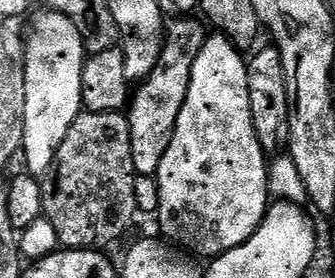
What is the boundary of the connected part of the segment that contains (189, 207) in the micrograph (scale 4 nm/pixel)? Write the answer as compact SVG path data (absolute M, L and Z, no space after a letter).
M214 32L207 37L196 56L196 64L192 64L188 96L184 108L180 108L168 152L164 152L164 160L160 160L156 175L160 188L156 221L162 229L161 237L191 255L203 254L206 260L213 260L251 238L272 202L268 155L262 151L252 124L246 63L243 51L225 34Z

